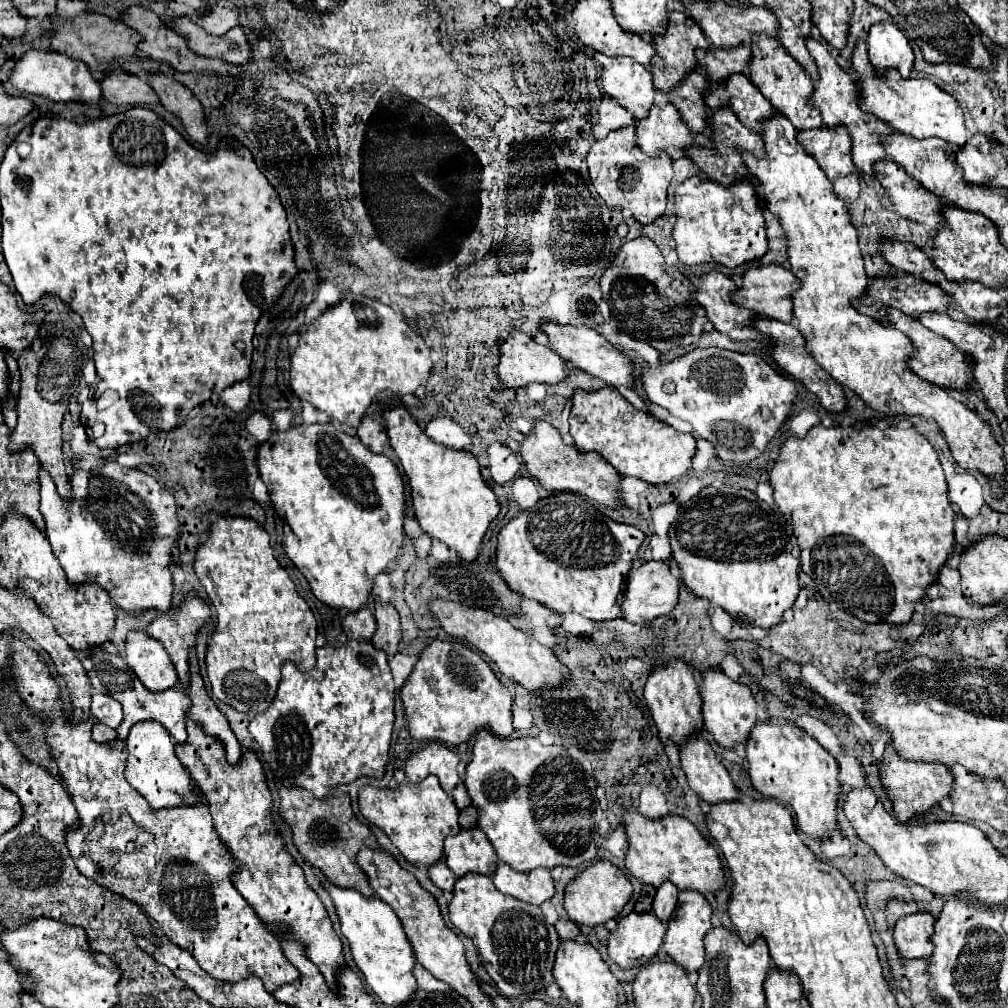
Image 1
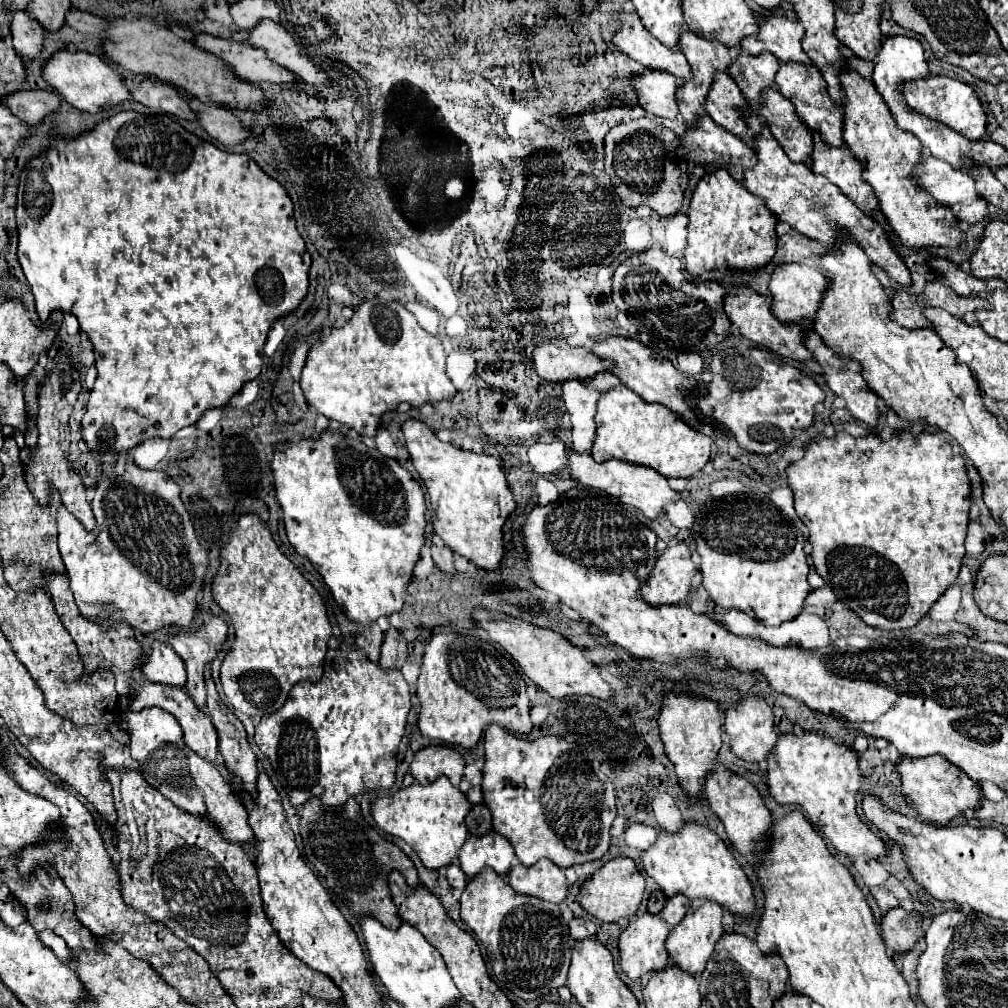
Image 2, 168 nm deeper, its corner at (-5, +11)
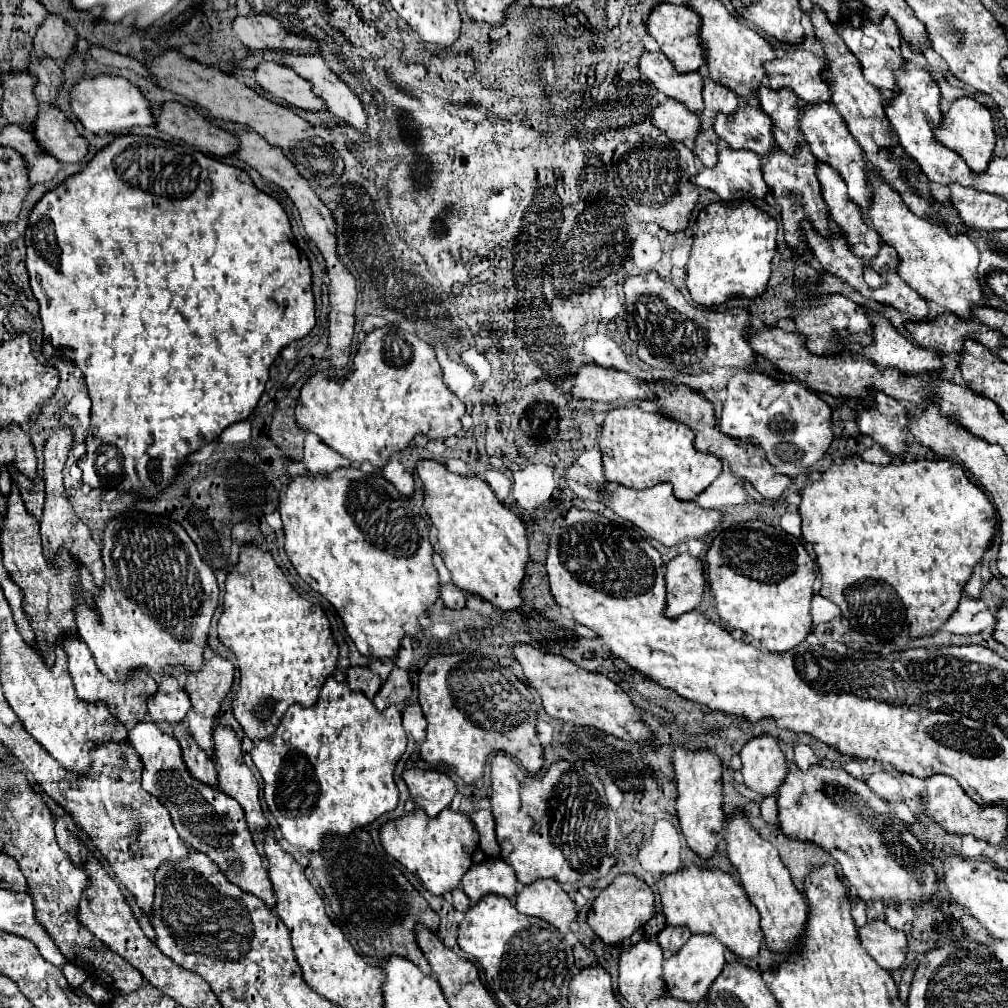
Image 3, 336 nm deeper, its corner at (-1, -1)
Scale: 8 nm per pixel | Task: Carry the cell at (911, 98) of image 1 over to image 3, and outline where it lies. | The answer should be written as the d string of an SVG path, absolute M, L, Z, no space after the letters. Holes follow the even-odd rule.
M969 97L955 99L949 111L941 115L941 129L937 129L937 141L941 141L947 149L955 149L955 153L959 153L973 171L985 171L995 147L995 129L989 109Z

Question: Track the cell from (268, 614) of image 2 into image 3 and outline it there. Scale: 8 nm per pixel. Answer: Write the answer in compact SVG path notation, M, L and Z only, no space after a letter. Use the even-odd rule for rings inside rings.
M253 543L243 545L239 553L239 563L227 575L225 585L227 591L217 629L219 629L219 641L235 651L239 665L239 689L233 697L231 709L235 719L243 727L245 735L251 741L259 741L275 733L289 705L293 703L299 703L303 707L315 705L325 679L335 671L339 649L331 637L329 621L323 609L303 599L291 587L291 583L285 579L283 571L279 569L269 551L261 551Z

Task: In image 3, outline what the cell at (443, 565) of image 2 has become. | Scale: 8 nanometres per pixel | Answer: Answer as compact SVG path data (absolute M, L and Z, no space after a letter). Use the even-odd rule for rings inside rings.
M441 583L441 599L447 607L451 609L461 609L465 607L465 595L461 589L457 589L457 585L453 583Z

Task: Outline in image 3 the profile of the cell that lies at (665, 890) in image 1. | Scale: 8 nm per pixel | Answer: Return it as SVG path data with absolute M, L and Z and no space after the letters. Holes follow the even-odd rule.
M667 925L667 927L657 935L657 941L659 941L659 945L661 945L667 953L675 953L675 951L679 951L679 949L685 945L685 941L687 941L689 937L691 937L689 929L679 927L679 925Z

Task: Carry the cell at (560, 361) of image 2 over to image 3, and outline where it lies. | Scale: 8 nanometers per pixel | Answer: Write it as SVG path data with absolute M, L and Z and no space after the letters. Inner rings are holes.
M583 365L571 377L573 387L571 395L577 399L591 401L617 401L617 399L653 399L653 389L647 387L641 379L631 377L625 371L607 369L599 365Z

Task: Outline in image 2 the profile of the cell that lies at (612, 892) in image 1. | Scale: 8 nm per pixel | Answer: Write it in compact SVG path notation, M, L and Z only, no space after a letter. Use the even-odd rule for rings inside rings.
M617 857L607 861L589 881L581 885L579 903L595 919L605 923L617 923L619 919L631 917L637 913L643 893L645 893L645 877L641 875L637 863L629 857Z

